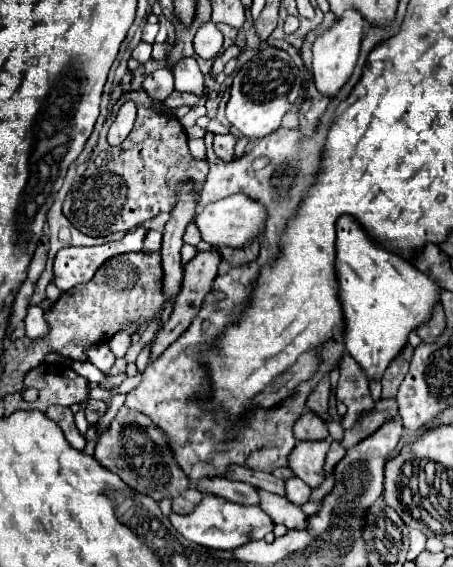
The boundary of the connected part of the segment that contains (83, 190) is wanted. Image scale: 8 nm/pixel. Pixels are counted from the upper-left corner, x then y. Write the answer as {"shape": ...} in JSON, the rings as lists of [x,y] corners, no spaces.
{"shape":[[[142,88],[130,92],[128,98],[134,100],[138,106],[138,118],[132,132],[120,146],[104,146],[104,142],[100,140],[88,160],[84,174],[80,176],[80,180],[76,180],[74,188],[68,192],[64,200],[64,216],[72,222],[72,226],[76,226],[80,232],[88,236],[110,236],[114,232],[128,232],[162,212],[170,212],[176,204],[176,186],[190,178],[194,180],[196,188],[202,190],[208,174],[208,162],[196,160],[190,154],[188,136],[176,116],[156,112],[152,108],[150,96]]]}

